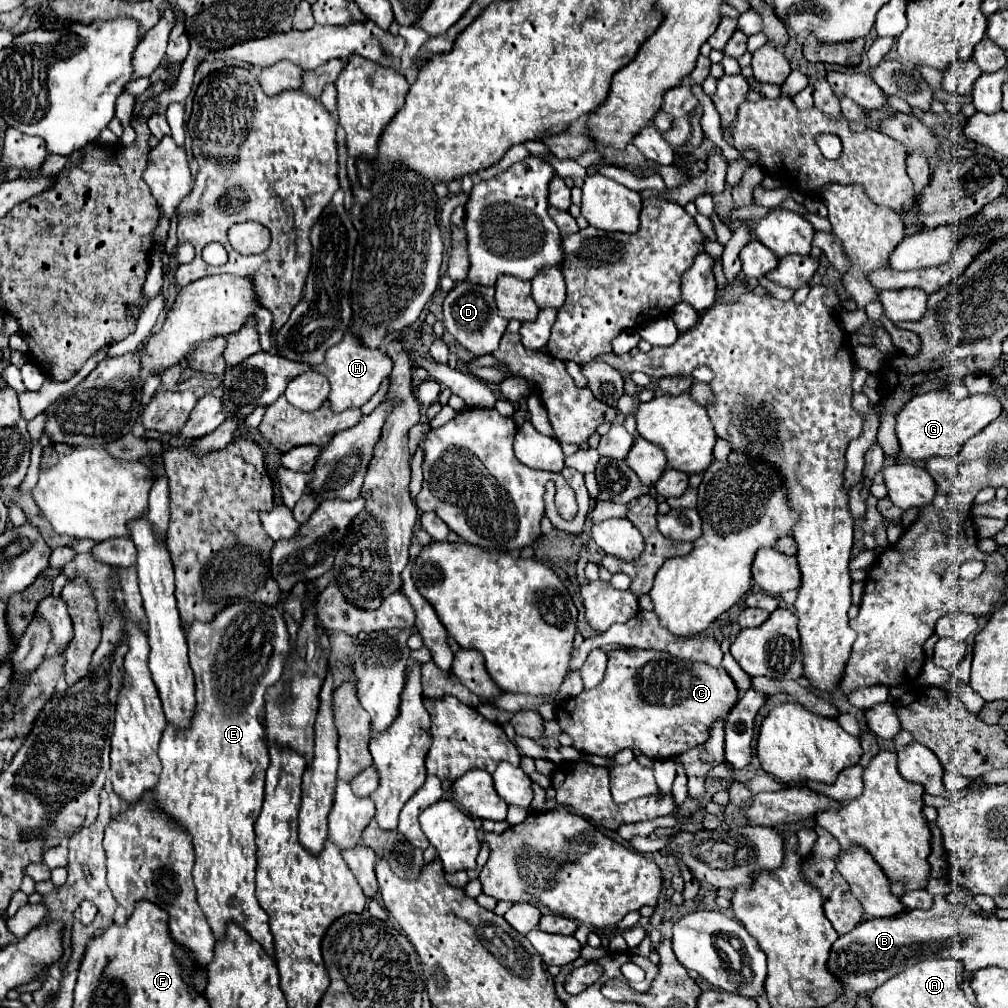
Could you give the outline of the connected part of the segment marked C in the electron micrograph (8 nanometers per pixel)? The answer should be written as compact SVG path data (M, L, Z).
M612 649L608 651L608 669L596 689L586 689L578 697L564 701L556 709L556 719L564 733L574 739L578 751L614 757L622 749L640 749L650 759L674 759L680 753L708 741L710 727L724 719L738 701L738 689L726 669L696 665L670 653L646 649Z

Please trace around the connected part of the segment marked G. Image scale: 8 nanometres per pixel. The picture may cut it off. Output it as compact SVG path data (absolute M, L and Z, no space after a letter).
M948 389L914 395L896 415L896 435L900 439L902 455L910 457L912 461L926 461L936 455L952 457L970 437L980 433L1000 413L1002 405L994 395L968 395L962 401L956 401Z

